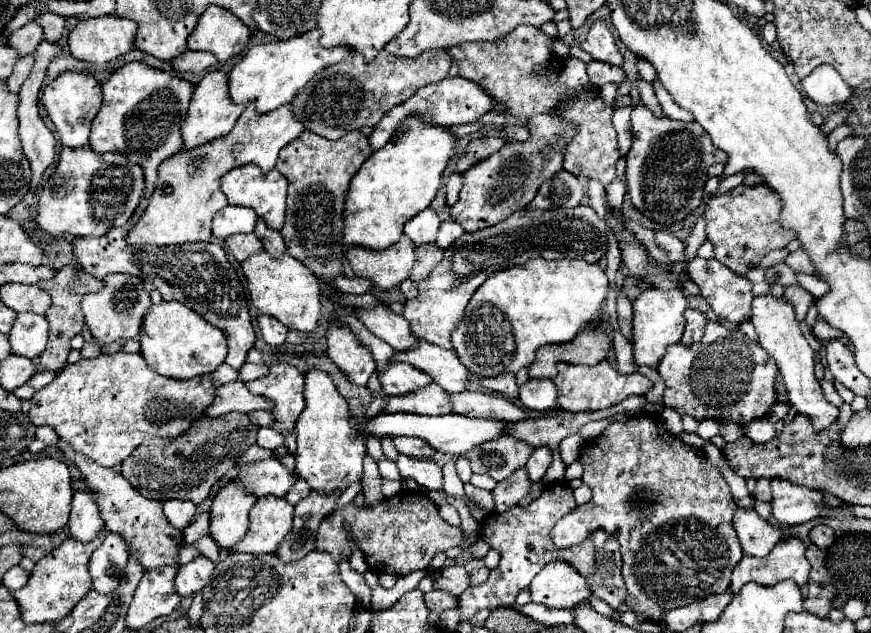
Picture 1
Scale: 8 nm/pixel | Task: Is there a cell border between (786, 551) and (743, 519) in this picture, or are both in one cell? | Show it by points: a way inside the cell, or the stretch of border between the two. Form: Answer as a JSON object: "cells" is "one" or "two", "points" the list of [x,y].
{"cells":"two","points":[[743,556],[766,557],[784,536]]}

